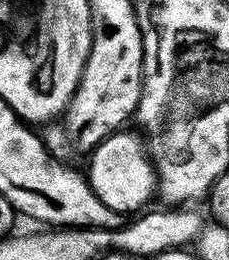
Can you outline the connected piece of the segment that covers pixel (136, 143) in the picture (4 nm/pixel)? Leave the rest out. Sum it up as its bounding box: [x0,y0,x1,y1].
[88,132,156,216]

